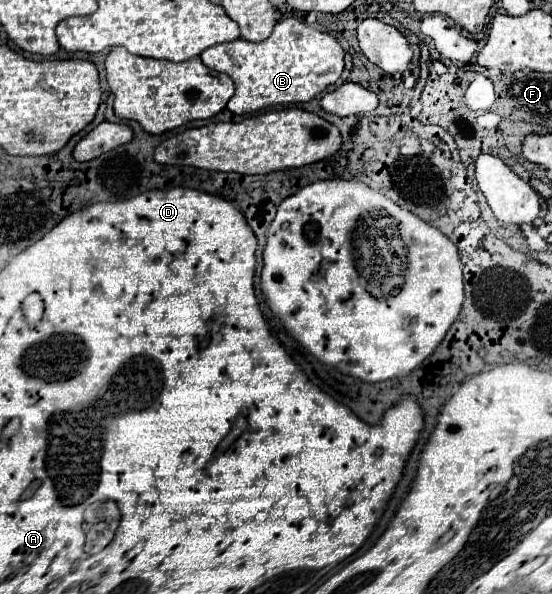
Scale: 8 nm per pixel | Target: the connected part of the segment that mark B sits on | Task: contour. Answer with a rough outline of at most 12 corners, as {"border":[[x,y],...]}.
{"border":[[289,17],[265,41],[201,53],[245,115],[311,101],[341,77],[335,37]]}

